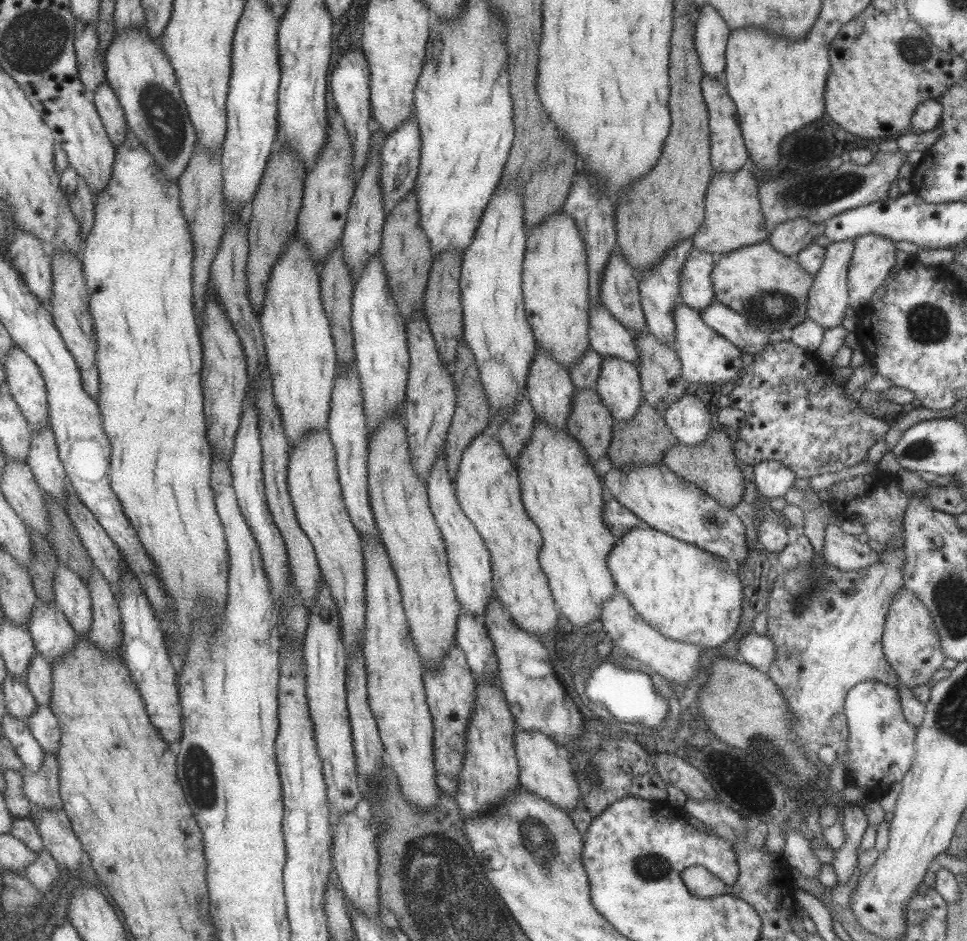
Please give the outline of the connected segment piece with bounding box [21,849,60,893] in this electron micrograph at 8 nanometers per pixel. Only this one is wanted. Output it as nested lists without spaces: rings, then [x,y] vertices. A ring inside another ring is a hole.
[[[45,849],[37,851],[35,861],[27,864],[21,874],[39,891],[45,892],[54,886],[59,878],[60,866]]]

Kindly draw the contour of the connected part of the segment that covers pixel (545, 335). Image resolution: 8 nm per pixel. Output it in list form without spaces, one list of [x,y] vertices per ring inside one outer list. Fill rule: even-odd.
[[[561,210],[526,235],[524,251],[521,282],[525,318],[536,344],[568,370],[590,348],[587,339],[590,302],[585,244],[577,226]]]

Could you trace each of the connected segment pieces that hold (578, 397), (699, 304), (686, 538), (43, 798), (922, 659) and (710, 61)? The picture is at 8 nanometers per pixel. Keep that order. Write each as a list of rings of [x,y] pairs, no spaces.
[[[573,388],[565,430],[568,436],[578,442],[591,466],[599,458],[607,458],[614,423],[595,389]]]
[[[692,246],[679,274],[677,289],[681,303],[695,310],[703,310],[715,301],[709,274],[720,256]]]
[[[661,462],[659,465],[648,465],[639,467],[611,468],[602,476],[602,485],[606,496],[613,498],[635,514],[641,522],[655,530],[669,534],[687,544],[697,546],[713,556],[717,556],[729,563],[743,562],[747,556],[747,542],[745,542],[745,528],[741,520],[731,511],[730,508],[720,505],[713,498],[710,498],[703,490],[687,482],[686,478],[677,476]]]
[[[44,752],[43,763],[39,771],[29,771],[22,767],[23,792],[28,802],[43,809],[63,808],[59,796],[59,766],[56,755]]]
[[[901,586],[893,598],[889,600],[889,610],[883,624],[881,636],[882,651],[885,660],[897,673],[896,687],[915,687],[925,685],[935,670],[942,668],[941,664],[946,659],[941,653],[939,635],[933,627],[929,611],[917,600],[911,590]]]
[[[706,2],[703,3],[694,24],[694,44],[701,71],[715,81],[725,83],[725,49],[730,34],[727,22],[716,14]]]

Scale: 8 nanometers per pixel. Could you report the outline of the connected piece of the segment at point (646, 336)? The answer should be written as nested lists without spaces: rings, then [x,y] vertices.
[[[647,330],[639,334],[631,333],[635,349],[639,353],[639,364],[635,366],[639,375],[639,387],[645,403],[661,413],[669,404],[677,402],[686,392],[688,382],[681,378],[681,363],[672,347],[659,342]]]

